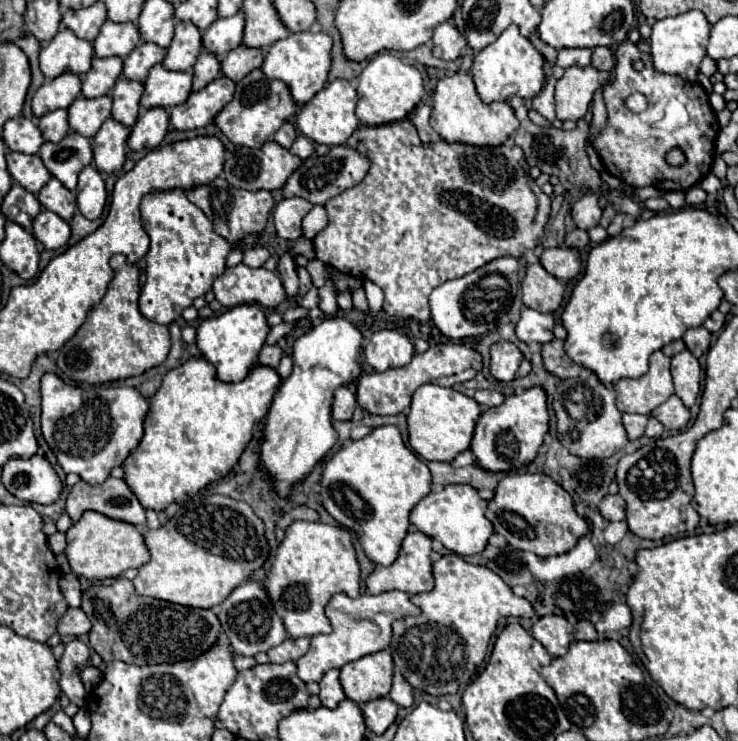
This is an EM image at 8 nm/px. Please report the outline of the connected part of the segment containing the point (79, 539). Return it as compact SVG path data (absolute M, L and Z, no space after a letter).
M85 512L77 524L67 530L65 556L71 572L79 578L109 578L125 572L127 568L139 568L149 562L149 550L143 542L143 534L137 526L111 520L99 512Z

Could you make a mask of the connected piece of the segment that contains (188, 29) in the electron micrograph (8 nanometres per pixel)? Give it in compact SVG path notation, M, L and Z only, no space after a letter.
M177 22L175 36L167 54L163 58L163 66L167 70L185 70L189 72L201 52L201 32L191 22Z

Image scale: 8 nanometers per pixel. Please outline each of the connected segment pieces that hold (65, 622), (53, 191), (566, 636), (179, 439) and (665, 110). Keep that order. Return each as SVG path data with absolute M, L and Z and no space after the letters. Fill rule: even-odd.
M69 608L57 622L57 634L61 636L85 636L91 628L91 622L81 608Z
M51 178L43 188L41 192L37 194L37 200L41 204L41 208L49 210L49 212L55 212L59 218L63 218L65 222L71 220L75 208L77 208L77 202L75 202L75 194L71 190L67 190L57 178Z
M543 616L531 628L533 638L537 638L551 656L565 656L569 644L575 640L573 626L563 616Z
M191 358L163 376L159 390L149 398L149 412L143 420L145 436L123 462L125 482L145 510L161 512L171 502L183 504L209 482L221 480L239 462L239 456L253 438L253 428L265 418L281 378L269 366L253 366L241 382L221 382L205 358Z
M629 40L621 42L615 50L615 74L603 88L607 106L607 128L593 140L605 172L627 182L633 188L653 186L661 192L687 190L711 172L715 136L719 130L717 116L709 104L709 94L699 82L687 82L681 76L657 74L651 66L651 56L641 54ZM635 62L643 62L643 70L635 70ZM633 92L641 92L649 98L649 108L641 114L633 114L625 108L625 98ZM671 148L683 148L687 162L673 168L665 162L665 154Z

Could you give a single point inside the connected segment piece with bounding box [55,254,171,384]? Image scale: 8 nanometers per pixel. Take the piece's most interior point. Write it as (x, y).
(116, 341)

